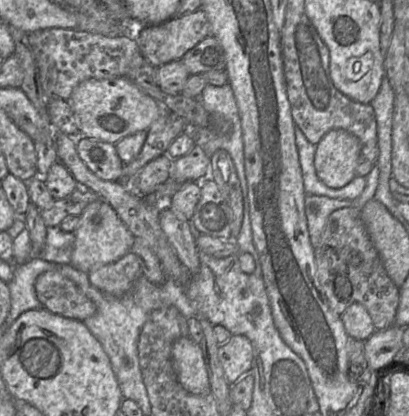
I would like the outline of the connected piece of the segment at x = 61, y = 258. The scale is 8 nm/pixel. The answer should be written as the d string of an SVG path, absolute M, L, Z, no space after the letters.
M50 226L47 228L45 244L38 252L37 258L47 262L69 265L75 239L73 232L65 232L60 226Z

